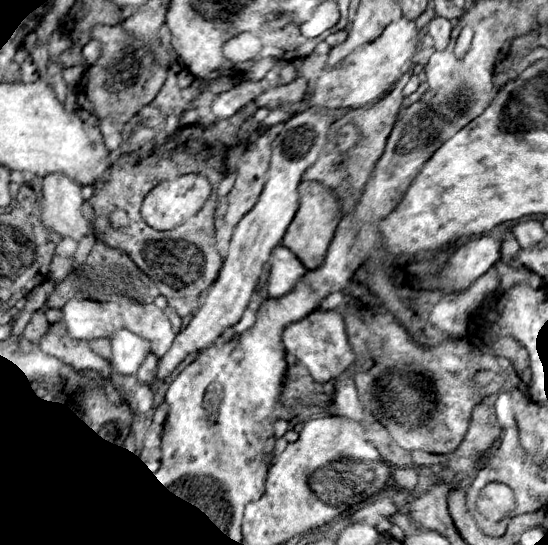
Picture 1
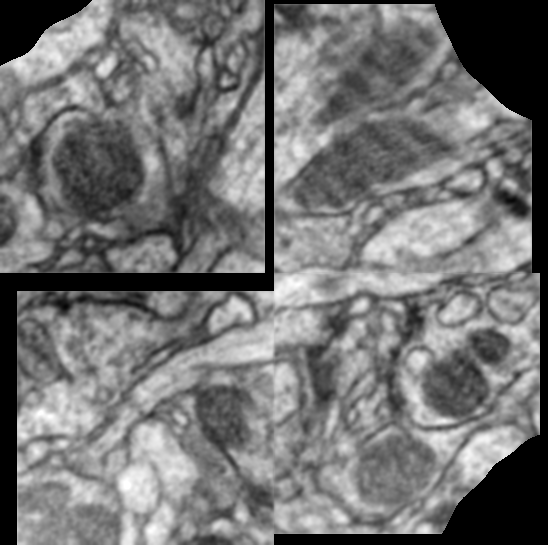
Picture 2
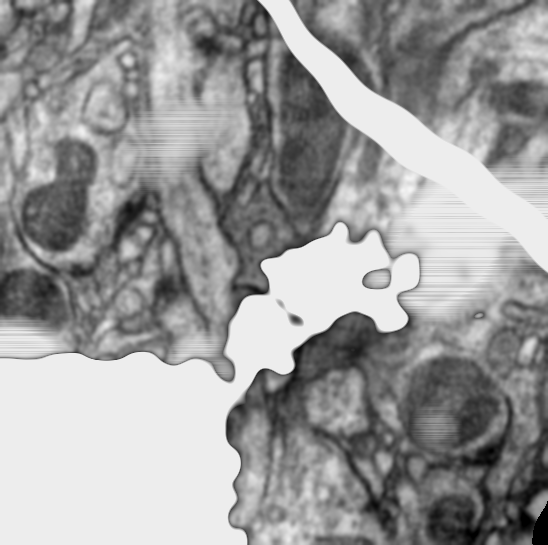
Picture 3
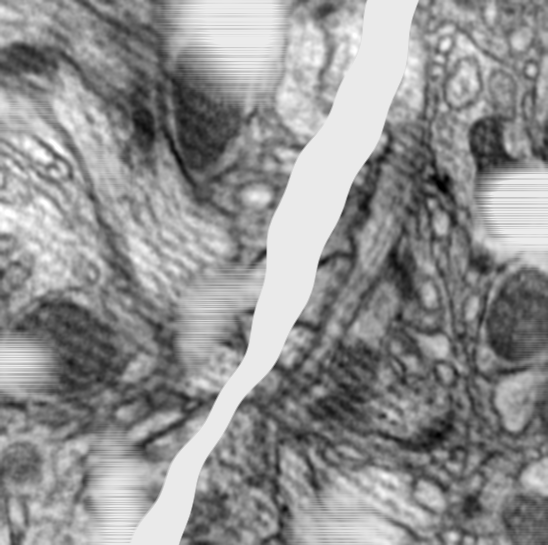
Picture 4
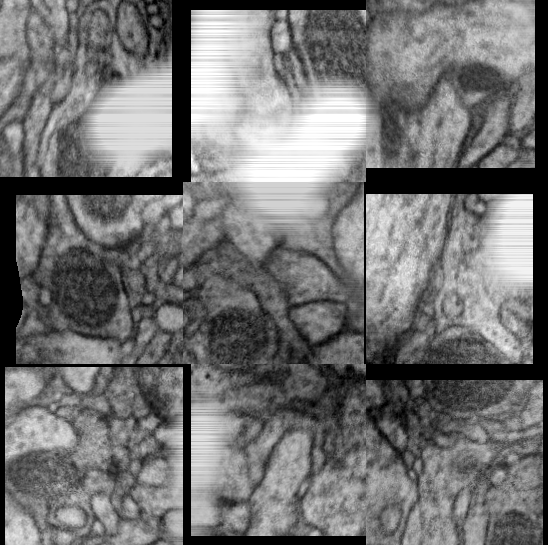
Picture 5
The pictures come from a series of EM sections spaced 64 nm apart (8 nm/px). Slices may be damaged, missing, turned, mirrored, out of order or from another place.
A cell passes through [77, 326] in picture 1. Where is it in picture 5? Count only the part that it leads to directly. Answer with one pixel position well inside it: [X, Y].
[132, 534]

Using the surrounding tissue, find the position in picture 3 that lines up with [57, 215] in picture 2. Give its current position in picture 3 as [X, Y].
[428, 455]

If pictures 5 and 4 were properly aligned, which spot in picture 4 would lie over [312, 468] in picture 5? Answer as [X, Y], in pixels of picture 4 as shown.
[273, 484]

